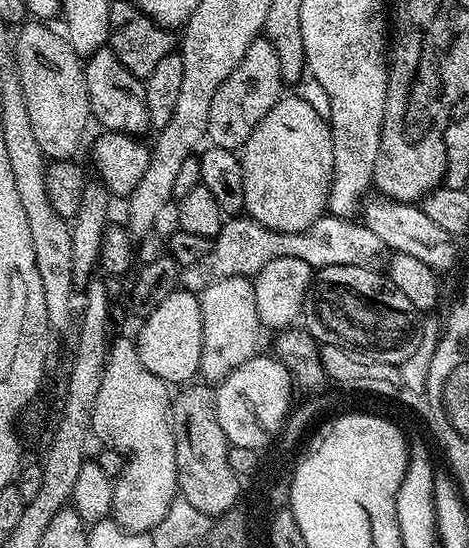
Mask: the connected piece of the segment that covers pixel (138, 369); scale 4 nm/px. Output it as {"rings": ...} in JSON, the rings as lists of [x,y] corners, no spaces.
{"rings":[[[134,339],[115,340],[109,344],[107,363],[103,367],[100,389],[97,390],[97,402],[93,402],[93,418],[90,431],[108,448],[116,448],[123,453],[125,463],[123,472],[115,480],[111,516],[126,532],[146,532],[165,518],[169,506],[177,499],[179,479],[175,461],[175,443],[171,429],[171,402],[168,385],[161,378],[149,374],[139,357],[139,350]]]}

